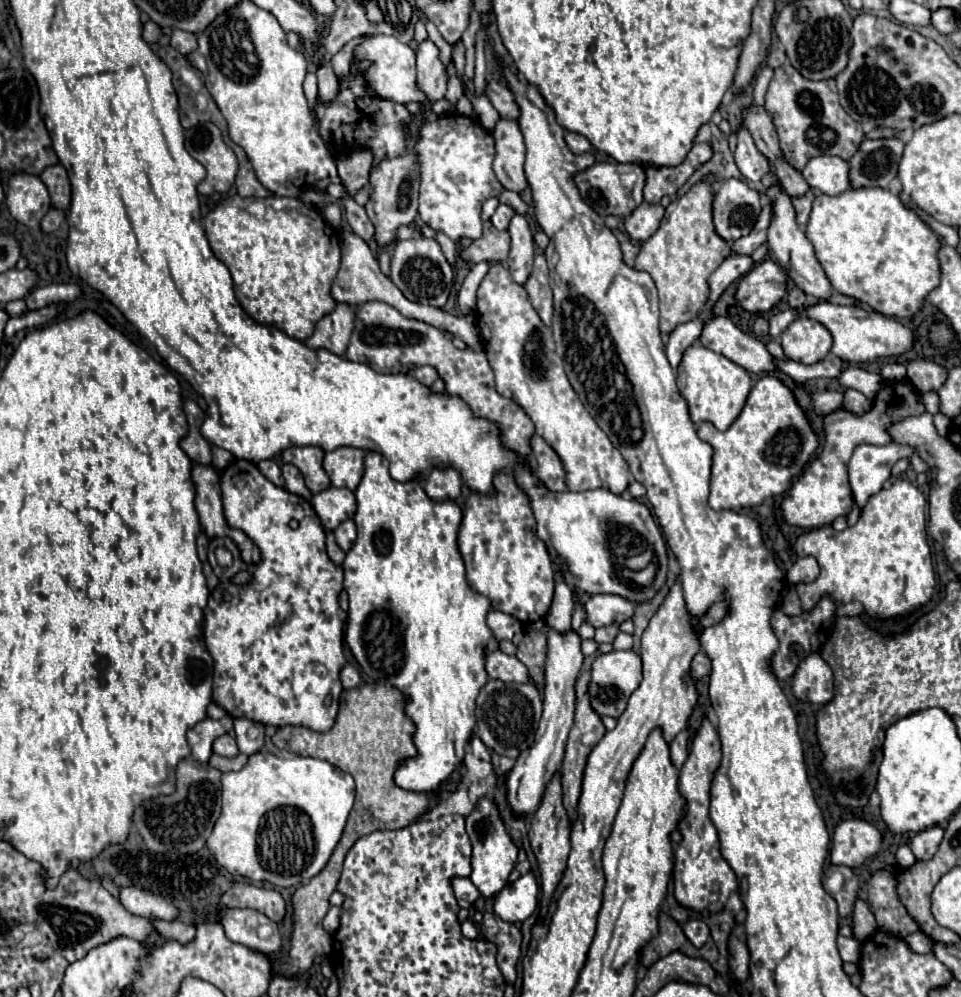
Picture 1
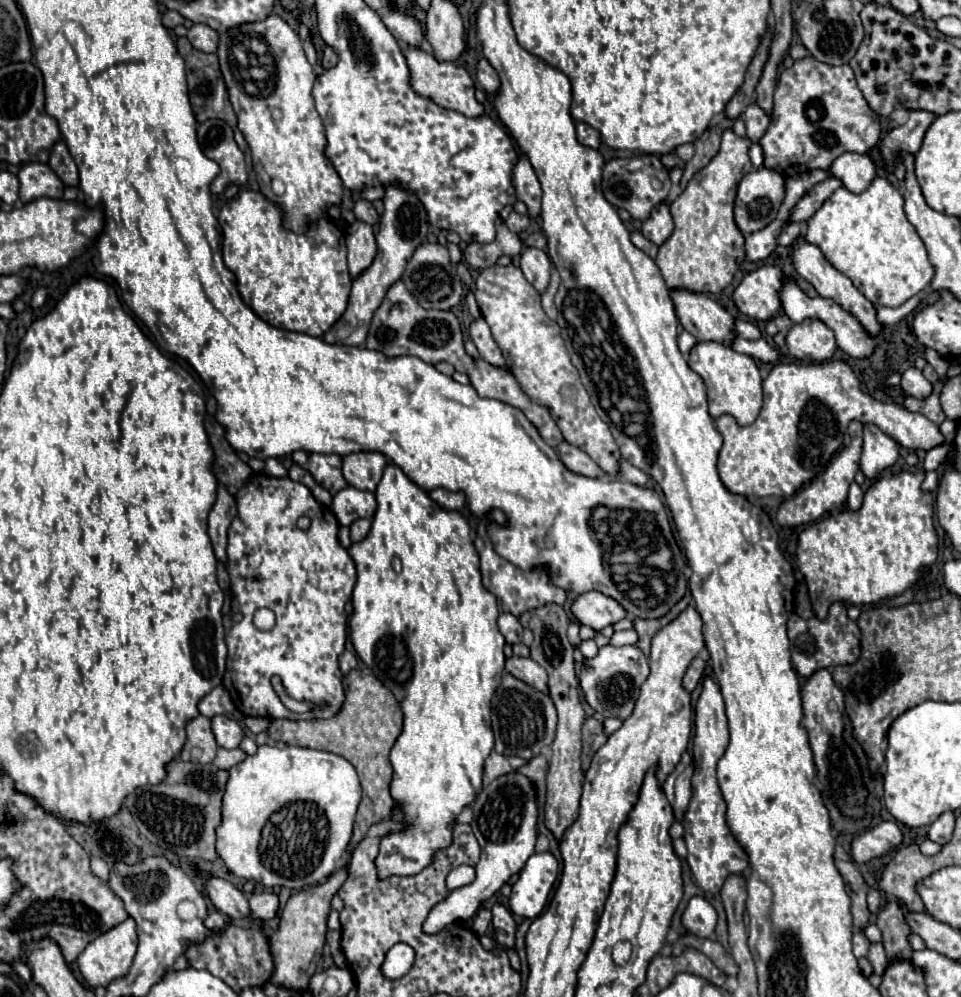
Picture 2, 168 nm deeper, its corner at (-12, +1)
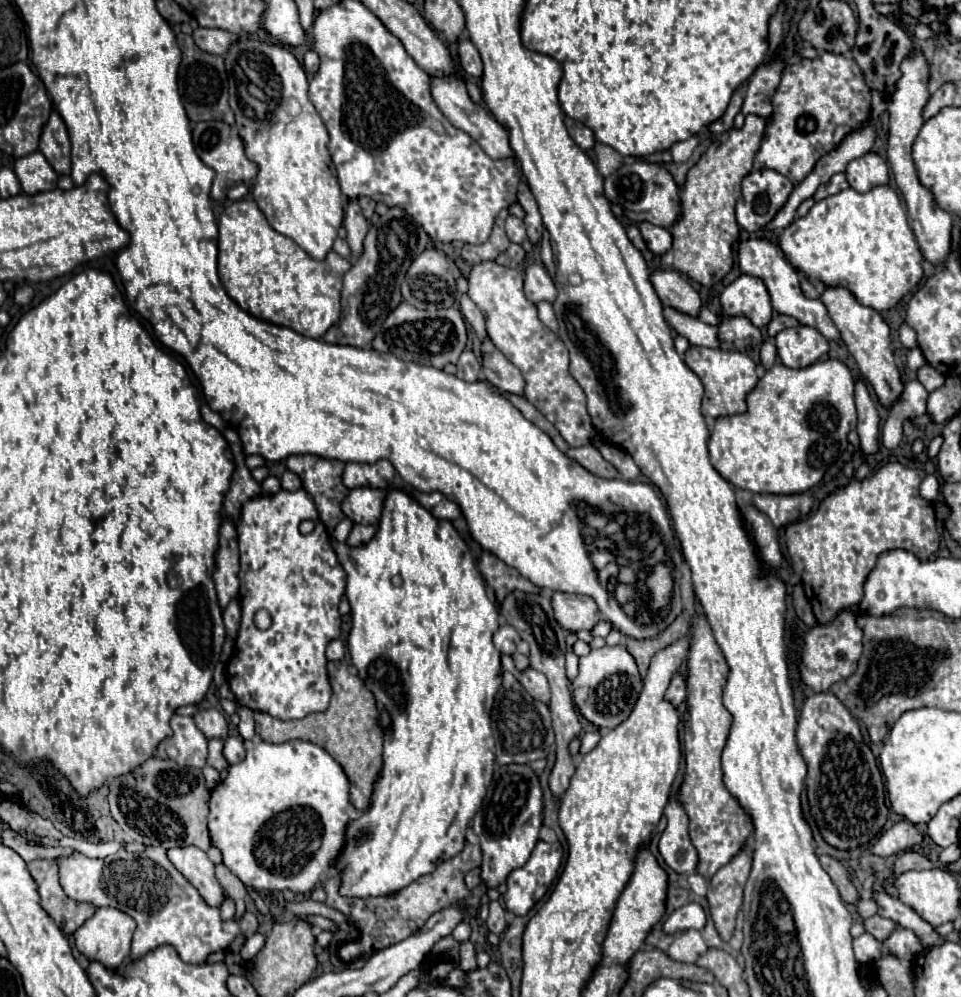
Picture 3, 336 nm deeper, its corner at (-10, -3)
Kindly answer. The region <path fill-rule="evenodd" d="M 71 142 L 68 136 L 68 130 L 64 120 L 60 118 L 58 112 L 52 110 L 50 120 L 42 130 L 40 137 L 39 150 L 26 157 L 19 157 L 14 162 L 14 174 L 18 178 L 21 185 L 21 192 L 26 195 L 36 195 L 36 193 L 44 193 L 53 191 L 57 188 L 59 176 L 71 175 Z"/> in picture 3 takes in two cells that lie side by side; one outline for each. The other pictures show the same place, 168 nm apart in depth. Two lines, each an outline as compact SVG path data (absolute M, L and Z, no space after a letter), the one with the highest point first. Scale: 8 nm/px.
M52 110L50 120L42 130L39 150L57 175L71 175L71 142L64 120L55 110Z
M40 150L16 159L13 170L20 182L21 192L26 195L36 195L57 188L59 175Z

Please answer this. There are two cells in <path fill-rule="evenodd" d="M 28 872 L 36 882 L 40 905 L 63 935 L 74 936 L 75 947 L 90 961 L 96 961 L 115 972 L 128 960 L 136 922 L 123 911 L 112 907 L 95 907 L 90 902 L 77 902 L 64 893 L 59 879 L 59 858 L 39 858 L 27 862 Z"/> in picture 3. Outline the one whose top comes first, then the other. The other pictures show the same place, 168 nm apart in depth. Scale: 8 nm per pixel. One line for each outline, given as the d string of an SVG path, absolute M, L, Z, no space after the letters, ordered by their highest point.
M39 858L27 862L28 872L36 882L40 905L63 935L73 936L96 907L90 902L77 902L64 893L59 879L59 858Z
M97 907L94 915L74 933L75 947L86 959L96 961L115 972L128 961L135 929L136 922L130 915L112 907Z

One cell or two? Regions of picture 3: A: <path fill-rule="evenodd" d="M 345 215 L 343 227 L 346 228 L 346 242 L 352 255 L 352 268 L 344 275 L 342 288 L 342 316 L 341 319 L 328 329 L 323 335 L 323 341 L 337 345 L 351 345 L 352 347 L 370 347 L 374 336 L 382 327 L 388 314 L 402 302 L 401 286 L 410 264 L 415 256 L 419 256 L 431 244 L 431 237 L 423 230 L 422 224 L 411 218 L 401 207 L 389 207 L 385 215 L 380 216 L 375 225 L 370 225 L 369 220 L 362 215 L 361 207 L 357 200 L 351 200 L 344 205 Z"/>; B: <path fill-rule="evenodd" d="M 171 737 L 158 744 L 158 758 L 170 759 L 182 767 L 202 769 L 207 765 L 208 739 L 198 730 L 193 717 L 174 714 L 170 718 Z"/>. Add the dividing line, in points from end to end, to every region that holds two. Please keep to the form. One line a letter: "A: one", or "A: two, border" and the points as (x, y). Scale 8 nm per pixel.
A: two, border (370, 225), (363, 239), (362, 252), (352, 260)
B: one

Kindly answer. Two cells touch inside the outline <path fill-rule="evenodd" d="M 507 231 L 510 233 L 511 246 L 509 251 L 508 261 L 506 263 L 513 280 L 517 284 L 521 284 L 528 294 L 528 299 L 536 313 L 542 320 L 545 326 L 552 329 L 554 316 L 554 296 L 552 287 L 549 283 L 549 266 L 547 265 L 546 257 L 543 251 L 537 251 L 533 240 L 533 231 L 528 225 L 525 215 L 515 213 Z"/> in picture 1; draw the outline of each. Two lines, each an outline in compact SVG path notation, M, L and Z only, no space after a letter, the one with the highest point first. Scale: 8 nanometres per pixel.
M515 213L507 231L510 233L511 246L506 263L513 280L524 285L533 269L533 261L537 251L533 240L533 231L528 225L525 215Z
M536 251L532 273L523 285L528 299L545 326L552 329L554 296L549 283L549 266L543 251Z

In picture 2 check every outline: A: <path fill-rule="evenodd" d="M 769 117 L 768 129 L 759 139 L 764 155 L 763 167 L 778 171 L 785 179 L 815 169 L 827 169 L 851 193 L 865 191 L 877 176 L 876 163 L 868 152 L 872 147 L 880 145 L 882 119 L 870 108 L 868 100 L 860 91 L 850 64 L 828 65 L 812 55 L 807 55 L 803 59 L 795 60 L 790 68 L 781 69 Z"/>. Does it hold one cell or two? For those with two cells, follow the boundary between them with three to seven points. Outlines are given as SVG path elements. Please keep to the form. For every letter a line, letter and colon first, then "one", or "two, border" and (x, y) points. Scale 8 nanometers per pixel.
A: two, border (867, 154), (846, 151), (828, 167), (829, 169)

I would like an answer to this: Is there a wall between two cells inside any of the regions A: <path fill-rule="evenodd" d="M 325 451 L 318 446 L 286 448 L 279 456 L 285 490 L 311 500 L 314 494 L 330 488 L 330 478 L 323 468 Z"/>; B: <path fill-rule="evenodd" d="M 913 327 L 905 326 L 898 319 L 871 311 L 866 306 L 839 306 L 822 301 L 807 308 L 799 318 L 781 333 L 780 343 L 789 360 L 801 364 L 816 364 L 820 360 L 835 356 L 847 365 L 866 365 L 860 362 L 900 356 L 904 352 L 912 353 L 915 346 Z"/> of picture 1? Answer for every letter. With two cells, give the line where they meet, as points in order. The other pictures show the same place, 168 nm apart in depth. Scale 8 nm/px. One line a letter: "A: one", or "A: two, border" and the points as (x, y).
A: two, border (282, 463), (289, 462), (300, 472), (305, 485), (312, 495)
B: two, border (802, 313), (819, 321), (829, 332), (832, 339), (830, 355)

